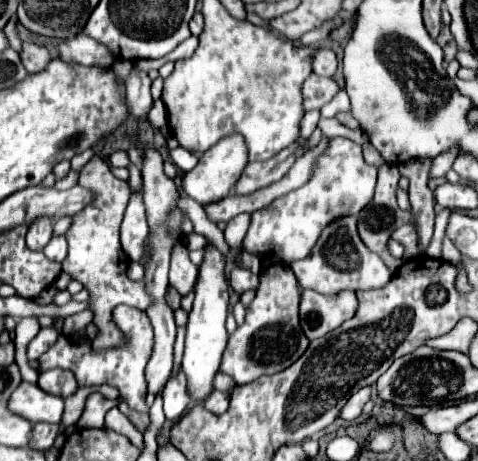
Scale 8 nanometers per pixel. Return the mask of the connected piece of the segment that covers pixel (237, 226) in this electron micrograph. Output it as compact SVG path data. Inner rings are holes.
M238 214L236 218L232 218L224 230L224 236L226 236L226 242L230 244L232 250L236 250L238 246L238 238L244 238L246 230L250 226L250 214Z

